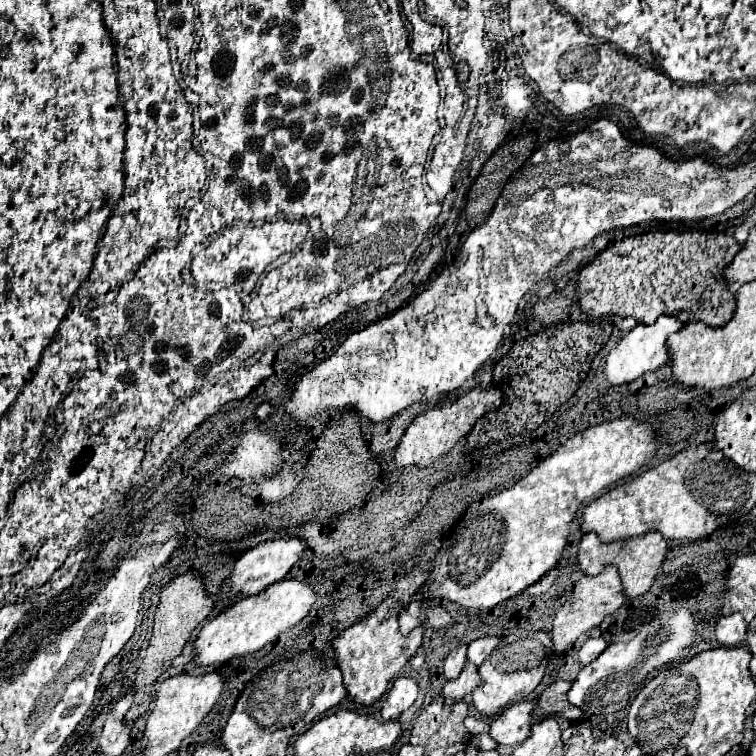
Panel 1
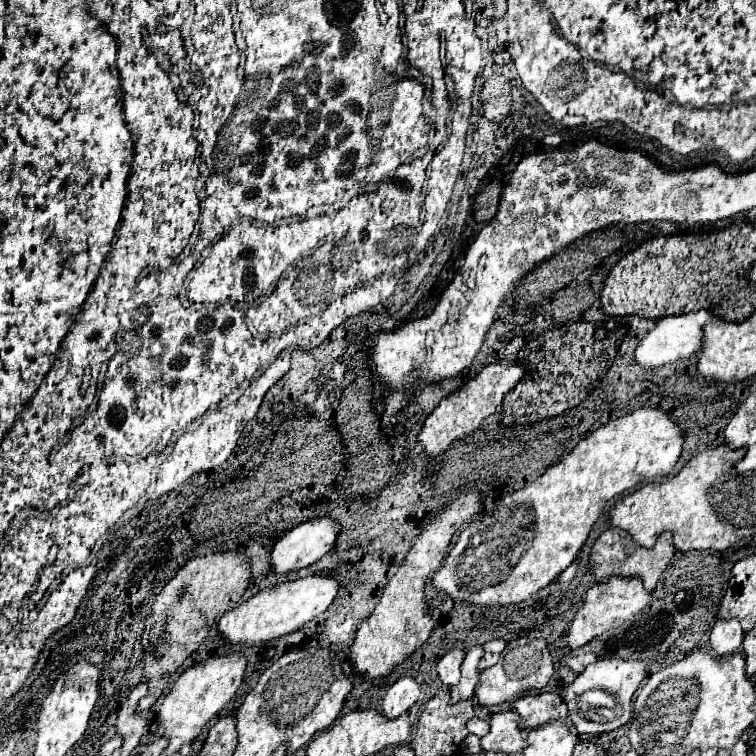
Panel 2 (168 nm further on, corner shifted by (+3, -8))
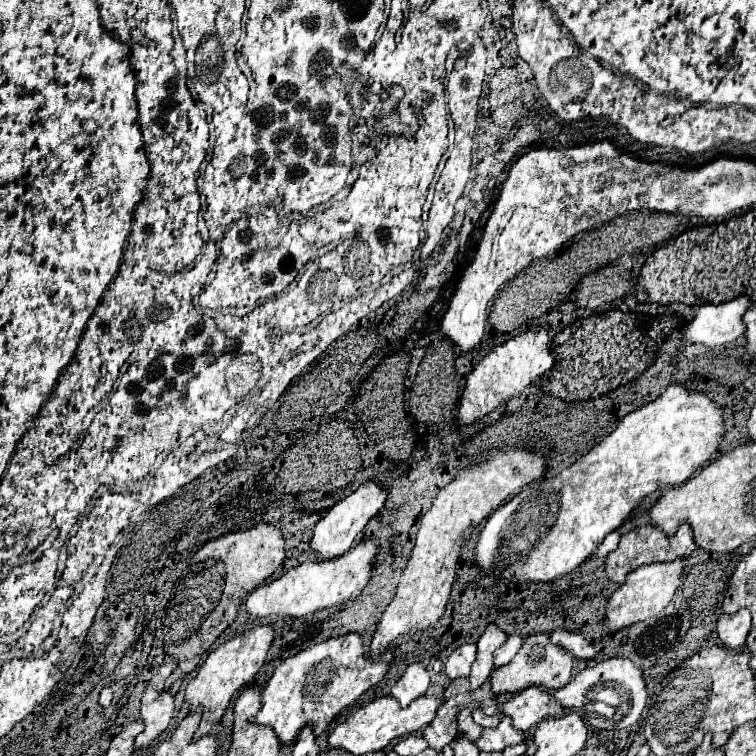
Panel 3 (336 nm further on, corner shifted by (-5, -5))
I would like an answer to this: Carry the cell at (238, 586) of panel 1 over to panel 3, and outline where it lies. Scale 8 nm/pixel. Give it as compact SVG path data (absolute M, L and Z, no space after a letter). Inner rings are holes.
M368 481L368 483L360 485L350 497L342 499L340 503L336 503L316 523L314 535L312 535L312 541L310 541L312 551L316 551L318 555L322 555L324 559L332 559L332 557L344 555L352 547L356 535L366 527L366 523L382 511L382 507L386 503L386 497L388 497L388 489L382 487L378 481Z

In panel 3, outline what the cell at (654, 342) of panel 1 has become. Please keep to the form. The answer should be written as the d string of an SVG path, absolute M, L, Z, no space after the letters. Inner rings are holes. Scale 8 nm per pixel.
M740 295L720 305L702 305L700 309L696 309L694 319L686 323L684 339L716 347L744 337L746 325L742 317L752 307L752 303L752 299Z

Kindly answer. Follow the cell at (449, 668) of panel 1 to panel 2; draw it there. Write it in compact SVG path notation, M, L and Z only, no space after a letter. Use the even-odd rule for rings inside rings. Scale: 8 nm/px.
M454 648L442 656L438 662L438 676L446 686L454 686L460 680L460 664L464 660L464 650Z

